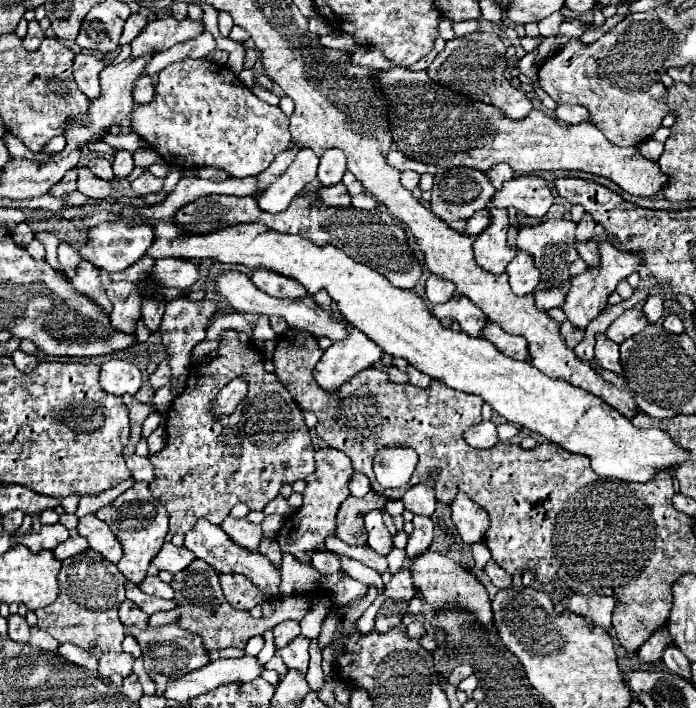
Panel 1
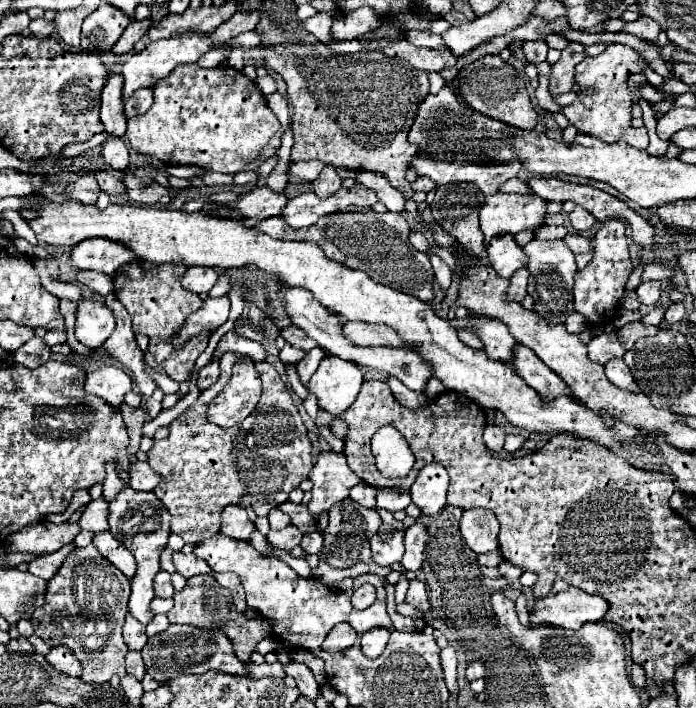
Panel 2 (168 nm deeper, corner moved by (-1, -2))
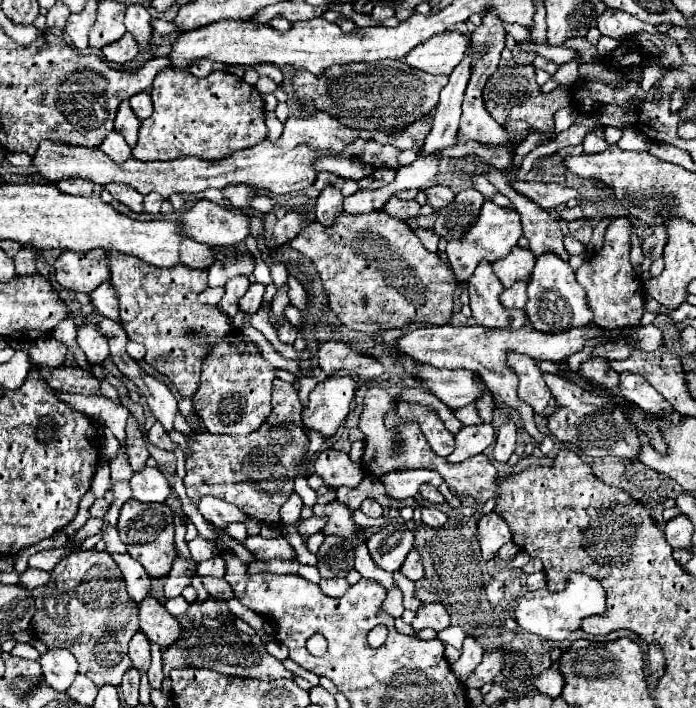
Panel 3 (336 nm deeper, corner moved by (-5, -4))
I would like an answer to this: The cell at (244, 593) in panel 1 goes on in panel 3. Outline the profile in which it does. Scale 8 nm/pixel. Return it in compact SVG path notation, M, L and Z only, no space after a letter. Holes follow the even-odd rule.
M203 577L201 581L203 581L203 585L205 585L205 589L207 589L207 593L209 593L211 597L219 597L219 599L233 599L233 597L235 597L233 587L231 587L227 581L223 581L223 579Z

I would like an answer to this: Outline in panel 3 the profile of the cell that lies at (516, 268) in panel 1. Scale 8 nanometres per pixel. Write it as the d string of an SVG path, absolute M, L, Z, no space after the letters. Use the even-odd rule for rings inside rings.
M517 281L517 283L511 285L509 289L505 289L503 295L501 295L503 307L507 307L507 309L513 309L513 307L515 307L515 309L523 309L525 303L527 303L525 287L527 287L525 281Z

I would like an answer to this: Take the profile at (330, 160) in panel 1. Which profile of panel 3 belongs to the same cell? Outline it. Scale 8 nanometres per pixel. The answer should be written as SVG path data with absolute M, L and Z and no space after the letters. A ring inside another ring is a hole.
M325 185L319 197L315 199L315 219L323 225L331 225L333 219L343 211L341 201L343 193L335 185Z

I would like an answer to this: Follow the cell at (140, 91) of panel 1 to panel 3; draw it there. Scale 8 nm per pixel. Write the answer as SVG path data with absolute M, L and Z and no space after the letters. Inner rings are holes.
M141 91L141 93L135 93L131 99L131 109L133 113L143 121L147 119L151 113L153 113L153 105L151 105L151 95L147 91Z

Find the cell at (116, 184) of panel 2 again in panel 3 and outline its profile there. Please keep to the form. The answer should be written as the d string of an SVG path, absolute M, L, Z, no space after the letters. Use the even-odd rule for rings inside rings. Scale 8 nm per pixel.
M107 185L105 187L115 201L127 205L131 211L135 213L141 213L143 211L143 195L137 193L135 189L129 189L129 187L121 187L121 185Z

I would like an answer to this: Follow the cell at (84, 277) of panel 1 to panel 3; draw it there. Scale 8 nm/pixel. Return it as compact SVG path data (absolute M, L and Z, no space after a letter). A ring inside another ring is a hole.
M83 323L77 327L77 343L93 365L101 365L109 355L107 337L99 331L97 323Z

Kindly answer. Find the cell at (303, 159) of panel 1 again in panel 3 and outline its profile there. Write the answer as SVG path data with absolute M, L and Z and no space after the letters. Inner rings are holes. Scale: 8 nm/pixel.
M197 201L183 217L185 235L209 245L237 245L249 235L251 213L233 211L213 201Z

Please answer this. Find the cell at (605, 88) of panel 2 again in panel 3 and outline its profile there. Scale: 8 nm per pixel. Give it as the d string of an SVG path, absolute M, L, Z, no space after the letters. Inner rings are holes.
M603 127L599 129L593 129L585 135L583 139L584 153L593 154L602 152L607 148L607 141L605 141L605 135L603 135Z

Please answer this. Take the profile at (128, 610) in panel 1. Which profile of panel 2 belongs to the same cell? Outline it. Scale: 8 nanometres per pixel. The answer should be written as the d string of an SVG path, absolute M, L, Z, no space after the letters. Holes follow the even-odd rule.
M127 613L127 617L125 617L123 637L125 637L125 643L127 643L129 651L141 651L145 647L145 643L147 643L145 625L139 623L131 613Z

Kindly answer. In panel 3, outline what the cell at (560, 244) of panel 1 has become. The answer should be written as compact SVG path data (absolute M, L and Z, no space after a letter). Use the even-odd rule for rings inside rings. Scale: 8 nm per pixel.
M543 253L537 257L533 277L527 283L527 297L529 301L525 305L525 311L531 325L541 333L561 333L565 329L581 327L593 321L593 315L589 313L585 301L585 291L575 281L575 271L555 253Z

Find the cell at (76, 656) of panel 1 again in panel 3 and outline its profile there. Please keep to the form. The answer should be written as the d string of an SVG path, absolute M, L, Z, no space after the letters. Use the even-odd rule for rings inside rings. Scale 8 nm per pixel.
M51 649L39 657L39 663L47 685L51 685L53 689L67 691L75 681L77 661L67 649Z

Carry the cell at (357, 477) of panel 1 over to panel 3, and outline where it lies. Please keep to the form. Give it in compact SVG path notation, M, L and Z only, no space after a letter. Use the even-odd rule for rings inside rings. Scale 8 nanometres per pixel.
M365 499L363 503L361 503L361 511L367 515L367 517L381 517L381 513L383 513L383 507L375 501L375 499Z

